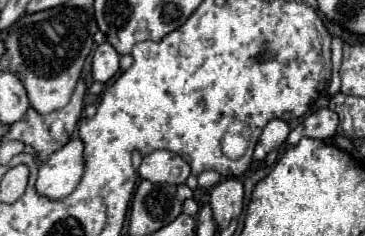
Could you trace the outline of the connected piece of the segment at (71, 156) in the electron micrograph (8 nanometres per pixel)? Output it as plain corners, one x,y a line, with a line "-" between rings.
72,138
60,150
56,150
48,162
38,170
36,190
52,200
60,200
74,192
84,174
84,142

